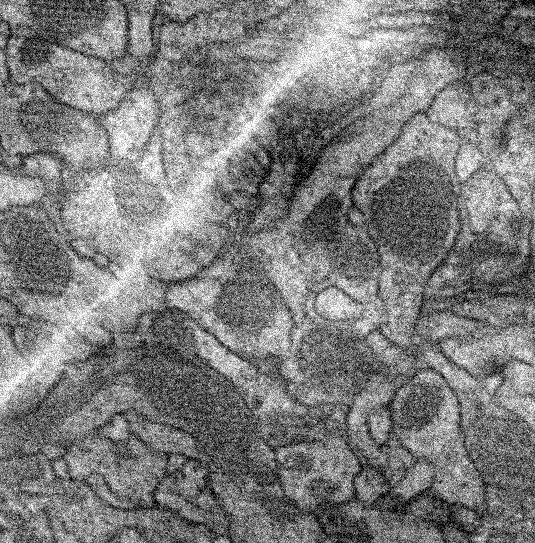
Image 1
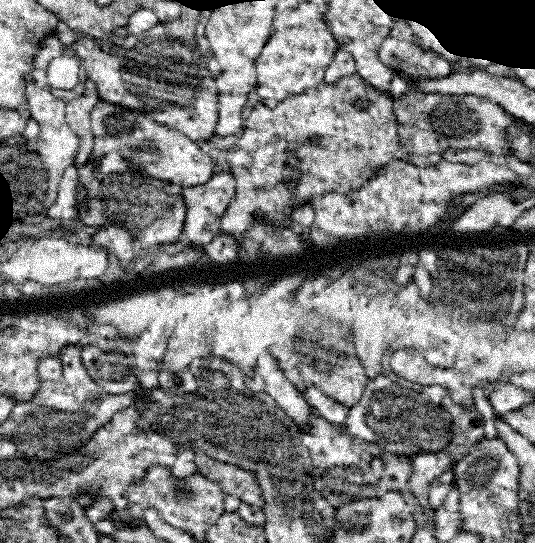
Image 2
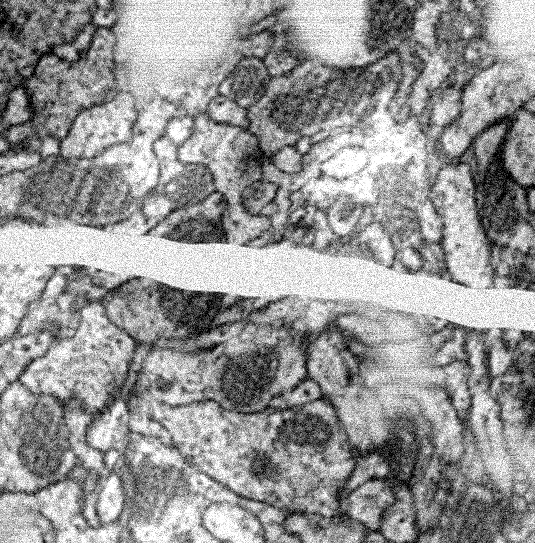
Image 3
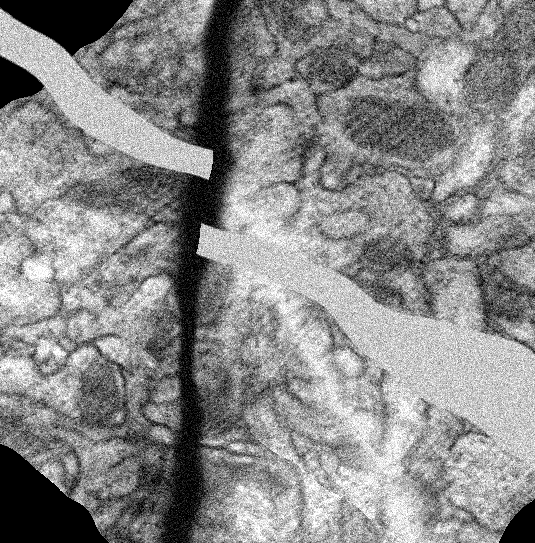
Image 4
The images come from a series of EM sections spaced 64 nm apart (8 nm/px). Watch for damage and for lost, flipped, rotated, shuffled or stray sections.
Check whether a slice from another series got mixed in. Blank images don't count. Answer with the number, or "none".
none

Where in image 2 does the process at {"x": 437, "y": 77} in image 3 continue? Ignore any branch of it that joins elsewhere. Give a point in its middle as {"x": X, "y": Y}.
{"x": 51, "y": 261}

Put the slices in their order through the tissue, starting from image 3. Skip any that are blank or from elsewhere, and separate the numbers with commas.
3, 4, 1, 2

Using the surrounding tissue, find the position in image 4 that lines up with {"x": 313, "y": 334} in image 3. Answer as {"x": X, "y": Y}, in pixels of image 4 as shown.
{"x": 259, "y": 384}

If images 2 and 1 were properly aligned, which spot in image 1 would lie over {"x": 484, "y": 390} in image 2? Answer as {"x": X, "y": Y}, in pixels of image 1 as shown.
{"x": 410, "y": 318}

